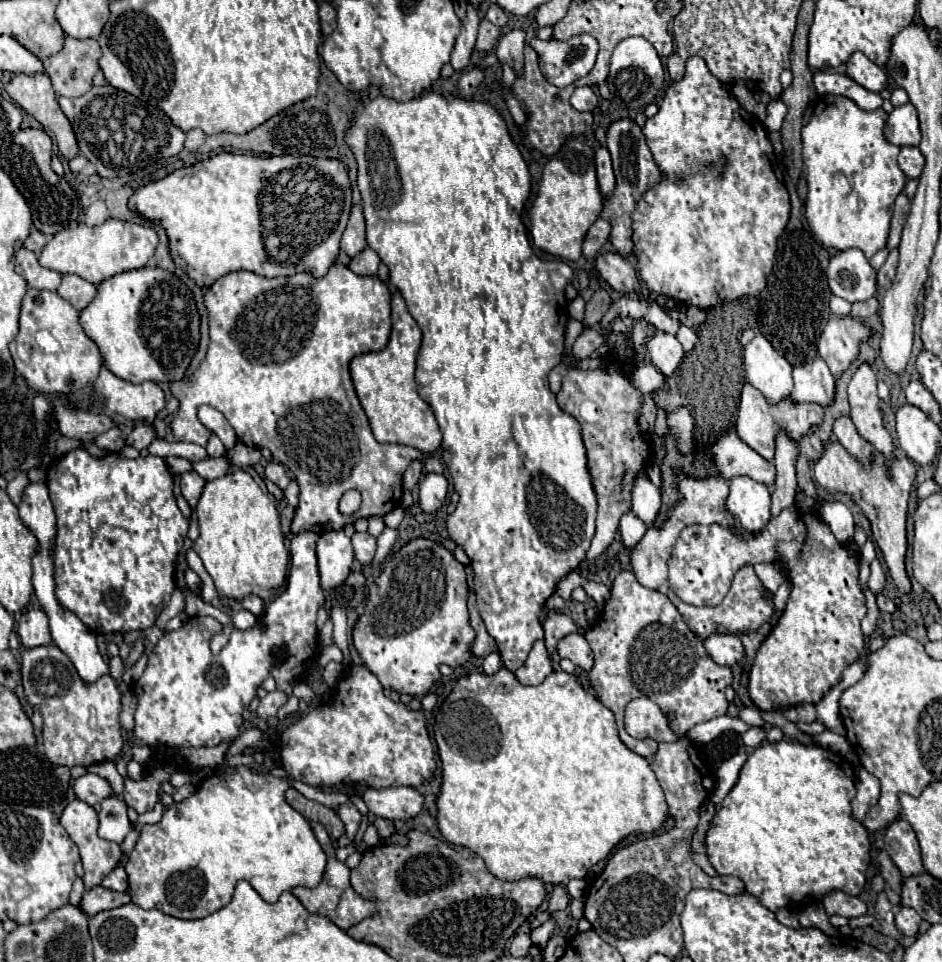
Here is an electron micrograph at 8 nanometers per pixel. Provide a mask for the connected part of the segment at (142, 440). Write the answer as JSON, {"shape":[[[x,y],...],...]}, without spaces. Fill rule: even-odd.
{"shape":[[[136,424],[136,428],[128,434],[126,438],[126,444],[134,444],[134,448],[142,450],[142,448],[148,448],[152,442],[156,440],[156,430],[150,426],[150,424]]]}

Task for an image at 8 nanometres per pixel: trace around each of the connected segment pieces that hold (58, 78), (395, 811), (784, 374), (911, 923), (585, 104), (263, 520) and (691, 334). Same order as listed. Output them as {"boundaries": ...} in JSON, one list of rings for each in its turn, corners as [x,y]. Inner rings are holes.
{"boundaries":[[[[66,38],[64,48],[48,58],[46,74],[52,80],[54,92],[60,96],[82,96],[92,88],[92,76],[98,70],[98,58],[100,58],[100,46],[96,40],[76,40]]],[[[396,786],[384,790],[368,788],[362,798],[370,814],[388,820],[412,820],[424,810],[424,796],[408,786]]],[[[756,334],[744,348],[746,380],[768,400],[780,402],[792,392],[792,364],[770,344],[764,334]]],[[[902,908],[898,914],[896,914],[896,926],[898,930],[902,930],[902,934],[906,936],[914,936],[918,932],[922,924],[922,918],[914,908]]],[[[590,86],[584,88],[576,88],[570,96],[570,104],[580,110],[580,112],[592,112],[598,104],[598,96],[594,94],[594,90]]],[[[236,470],[206,482],[196,514],[200,536],[194,542],[194,550],[212,576],[218,594],[228,600],[256,594],[270,602],[286,582],[290,560],[274,500],[262,492],[248,472]]],[[[680,326],[680,332],[678,332],[678,340],[680,340],[680,344],[684,346],[684,350],[692,350],[694,348],[694,342],[696,342],[696,332],[692,330],[692,328],[688,328],[688,326]]]]}

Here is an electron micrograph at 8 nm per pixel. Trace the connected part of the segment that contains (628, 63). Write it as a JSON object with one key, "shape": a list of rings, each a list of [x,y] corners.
{"shape":[[[640,36],[622,40],[610,58],[610,74],[608,74],[606,84],[620,108],[642,110],[644,106],[652,104],[658,90],[664,84],[664,66],[660,62],[654,46]]]}

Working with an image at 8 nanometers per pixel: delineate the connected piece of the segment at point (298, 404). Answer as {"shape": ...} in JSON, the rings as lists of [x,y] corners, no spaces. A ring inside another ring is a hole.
{"shape":[[[334,262],[324,278],[314,278],[312,274],[306,274],[306,272],[294,274],[294,276],[288,276],[288,278],[264,278],[264,276],[258,276],[254,272],[248,272],[248,270],[238,270],[238,272],[230,272],[226,276],[218,278],[210,286],[210,290],[206,292],[204,300],[206,300],[206,308],[210,312],[210,346],[208,346],[208,354],[206,354],[204,362],[192,374],[190,382],[180,380],[180,382],[172,382],[170,384],[172,394],[180,400],[180,410],[174,416],[174,420],[172,420],[174,438],[180,442],[192,442],[206,447],[209,437],[207,437],[207,429],[203,429],[203,425],[197,417],[197,411],[198,406],[208,404],[208,406],[220,410],[226,416],[226,420],[234,428],[238,440],[242,440],[246,446],[268,448],[276,462],[286,464],[286,468],[290,468],[294,472],[296,482],[300,486],[300,502],[296,506],[296,514],[294,514],[292,524],[290,524],[290,532],[292,534],[300,534],[304,530],[312,530],[316,534],[322,534],[322,532],[328,530],[328,524],[334,530],[340,530],[346,524],[356,522],[358,518],[384,516],[390,510],[394,510],[400,504],[400,500],[402,500],[402,474],[404,474],[404,470],[408,468],[408,464],[412,460],[422,460],[424,454],[420,450],[412,448],[412,446],[380,444],[380,442],[376,442],[376,438],[372,436],[368,418],[366,418],[366,414],[364,414],[364,410],[362,410],[362,406],[358,402],[358,396],[356,396],[352,380],[350,380],[350,360],[354,356],[360,356],[360,354],[366,354],[366,352],[378,352],[378,350],[382,350],[388,344],[388,338],[390,338],[390,292],[388,292],[386,282],[382,282],[378,276],[358,276],[358,274],[350,272],[350,268],[340,264],[340,262]],[[352,488],[362,494],[362,504],[360,504],[360,508],[354,514],[346,516],[346,514],[342,514],[338,510],[338,502],[340,502],[342,494],[346,490],[352,490]]]}

